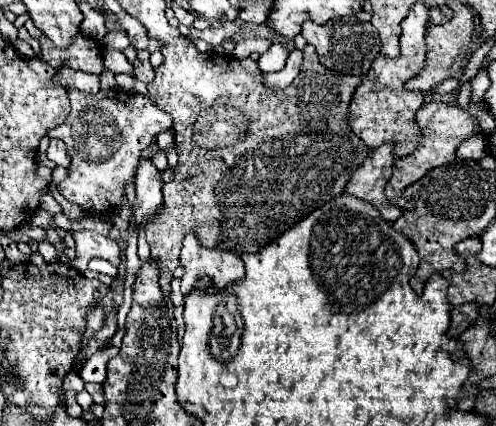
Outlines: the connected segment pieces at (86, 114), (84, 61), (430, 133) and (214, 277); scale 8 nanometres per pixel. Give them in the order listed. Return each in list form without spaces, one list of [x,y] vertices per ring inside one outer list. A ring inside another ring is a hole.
[[[101,89],[96,94],[67,90],[67,98],[71,102],[71,112],[69,112],[67,120],[49,132],[51,138],[59,138],[67,144],[67,152],[71,156],[71,166],[67,168],[69,174],[65,180],[59,182],[59,192],[67,200],[81,204],[89,216],[97,216],[97,218],[111,216],[105,212],[109,212],[121,204],[121,198],[125,194],[125,182],[135,174],[135,166],[139,164],[141,152],[147,146],[151,146],[161,132],[171,130],[171,116],[167,112],[159,110],[149,100],[149,96],[141,96],[141,94],[135,96],[135,94],[127,94],[119,89]]]
[[[79,34],[79,38],[75,38],[75,42],[71,42],[67,50],[55,48],[47,36],[41,36],[39,42],[42,59],[55,70],[71,66],[73,70],[81,72],[93,72],[93,74],[103,72],[103,46],[91,36]]]
[[[429,102],[425,106],[421,106],[417,110],[417,118],[415,122],[419,124],[419,130],[421,130],[421,144],[419,148],[415,148],[415,152],[411,152],[409,156],[405,158],[399,158],[395,164],[393,164],[393,176],[391,180],[387,182],[387,188],[385,188],[385,196],[389,202],[395,202],[401,192],[415,184],[419,178],[423,178],[431,168],[435,166],[443,166],[443,164],[451,164],[455,162],[455,150],[457,146],[469,138],[469,136],[475,136],[479,132],[479,124],[473,116],[469,116],[467,112],[463,112],[459,106],[455,104],[437,104],[437,102]]]
[[[191,233],[183,240],[180,263],[186,272],[181,277],[181,294],[191,294],[201,278],[211,280],[207,288],[209,294],[245,278],[245,264],[239,256],[205,248]]]

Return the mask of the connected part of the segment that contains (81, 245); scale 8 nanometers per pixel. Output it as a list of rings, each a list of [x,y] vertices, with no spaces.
[[[73,232],[73,238],[77,254],[75,260],[71,260],[71,266],[79,272],[87,270],[87,262],[91,258],[105,258],[113,266],[121,264],[121,248],[109,236],[101,236],[97,232]]]

